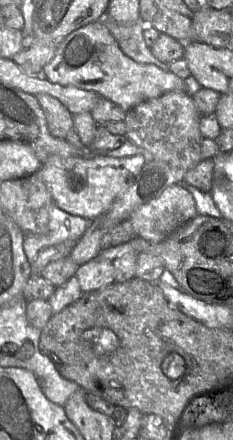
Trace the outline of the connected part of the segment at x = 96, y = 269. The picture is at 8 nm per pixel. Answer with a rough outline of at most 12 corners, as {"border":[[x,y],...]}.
{"border":[[93,258],[75,273],[83,293],[115,282],[112,261]]}

